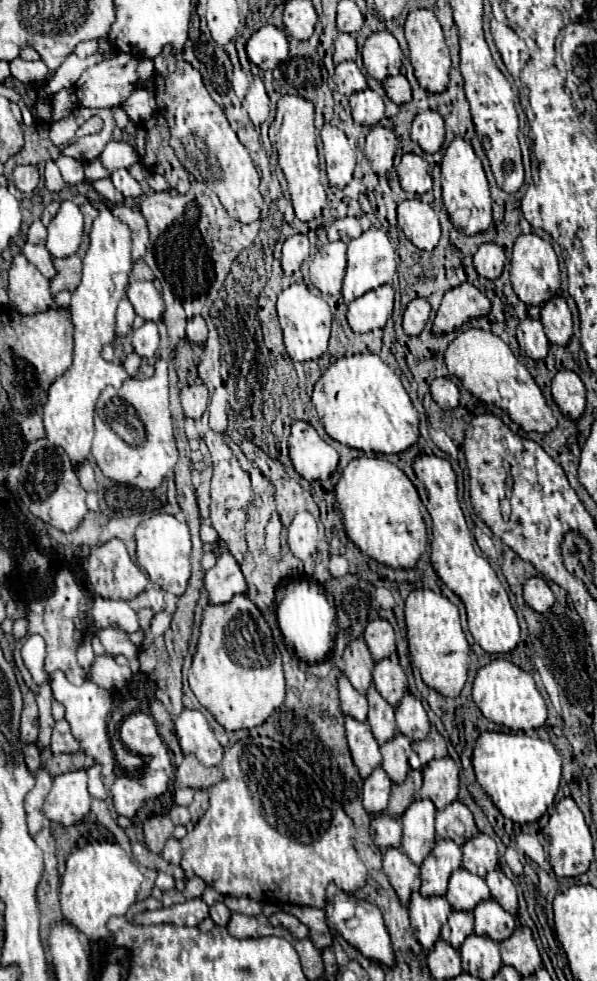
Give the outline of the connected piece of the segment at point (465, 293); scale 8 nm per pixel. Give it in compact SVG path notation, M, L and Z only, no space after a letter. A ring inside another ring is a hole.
M462 283L444 295L432 325L432 333L434 335L450 333L468 323L470 319L484 317L488 313L490 313L488 297L474 285Z

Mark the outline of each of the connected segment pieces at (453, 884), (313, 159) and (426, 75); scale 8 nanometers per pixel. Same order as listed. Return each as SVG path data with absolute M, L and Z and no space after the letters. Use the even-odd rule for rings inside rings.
M458 869L450 877L446 899L448 899L448 903L452 905L454 911L472 913L472 909L480 901L490 899L490 889L488 889L488 885L486 885L486 881L482 877L472 875L466 869Z
M284 95L278 101L276 117L269 128L272 147L277 152L278 165L288 181L290 199L300 221L310 221L320 215L326 205L326 191L320 183L318 153L316 153L316 131L314 131L314 105L302 97Z
M416 9L410 11L406 17L406 41L410 47L410 63L414 67L414 75L422 89L428 93L442 93L448 87L448 73L450 73L450 53L448 45L444 41L442 27L432 11L428 9Z

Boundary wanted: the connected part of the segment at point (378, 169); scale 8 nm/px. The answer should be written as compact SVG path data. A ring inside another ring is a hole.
M372 127L372 131L366 137L366 149L364 155L370 161L370 167L376 175L384 177L390 169L392 169L392 159L398 147L398 139L394 135L394 131L386 129L386 127Z

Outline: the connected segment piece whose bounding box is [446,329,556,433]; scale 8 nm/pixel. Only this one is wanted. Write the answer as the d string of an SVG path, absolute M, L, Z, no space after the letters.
M468 329L458 333L446 351L446 365L450 375L458 377L472 397L500 407L524 431L550 433L556 427L556 419L546 405L540 387L528 369L514 357L510 347L494 333L482 329Z

